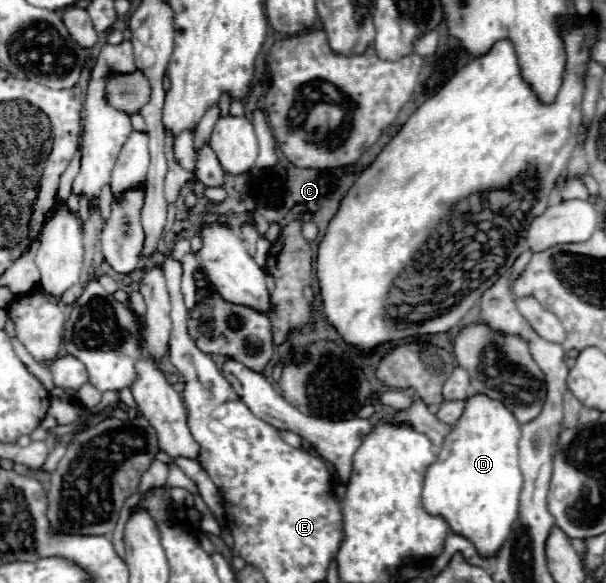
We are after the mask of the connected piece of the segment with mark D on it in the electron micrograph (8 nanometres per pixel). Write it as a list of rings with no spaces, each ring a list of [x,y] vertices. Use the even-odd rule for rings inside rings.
[[[474,395],[466,403],[462,419],[458,419],[454,431],[446,437],[438,461],[426,471],[422,493],[426,511],[434,517],[442,517],[456,535],[470,539],[484,559],[498,557],[520,515],[524,485],[520,470],[520,437],[522,425],[518,425],[502,403],[486,399],[486,395]]]

